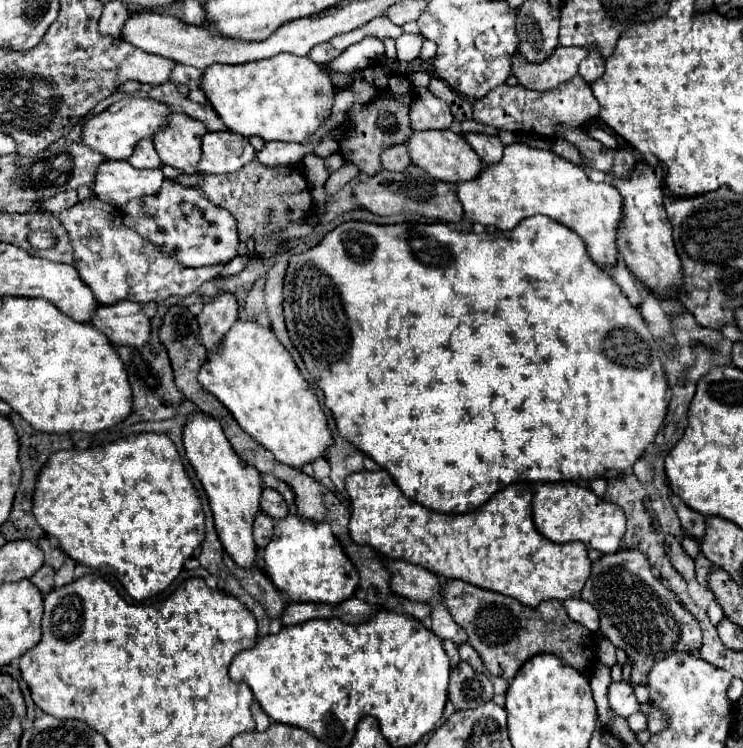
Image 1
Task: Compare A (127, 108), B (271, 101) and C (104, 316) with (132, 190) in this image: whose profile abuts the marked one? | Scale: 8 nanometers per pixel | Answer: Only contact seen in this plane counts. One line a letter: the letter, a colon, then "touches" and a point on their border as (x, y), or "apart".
A: touches (115, 160)
B: apart
C: apart

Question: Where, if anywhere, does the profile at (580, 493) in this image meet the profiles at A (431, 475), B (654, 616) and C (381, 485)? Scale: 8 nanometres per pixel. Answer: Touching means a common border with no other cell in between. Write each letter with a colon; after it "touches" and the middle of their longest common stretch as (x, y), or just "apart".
A: touches (566, 481)
B: touches (613, 552)
C: touches (544, 535)

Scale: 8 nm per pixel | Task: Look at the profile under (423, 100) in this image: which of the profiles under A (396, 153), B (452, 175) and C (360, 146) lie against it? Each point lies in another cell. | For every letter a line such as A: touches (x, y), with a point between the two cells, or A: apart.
A: apart
B: touches (431, 129)
C: touches (409, 110)

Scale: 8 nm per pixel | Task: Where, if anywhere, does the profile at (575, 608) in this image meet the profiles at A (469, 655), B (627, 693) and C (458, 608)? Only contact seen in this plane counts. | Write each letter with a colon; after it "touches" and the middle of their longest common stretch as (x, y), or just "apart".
A: apart
B: apart
C: touches (575, 620)

